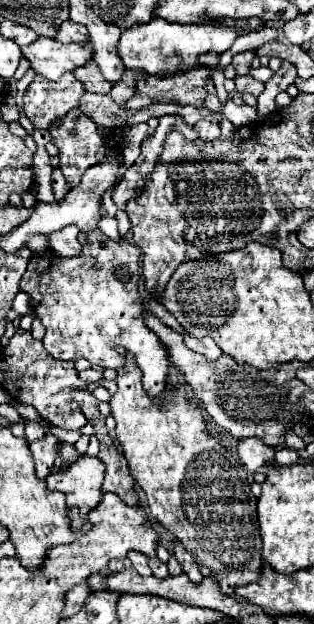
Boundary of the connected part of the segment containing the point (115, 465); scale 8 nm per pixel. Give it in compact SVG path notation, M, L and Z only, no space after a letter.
M102 444L98 458L106 466L106 476L102 484L102 492L114 492L128 504L138 504L140 494L134 488L134 480L128 472L128 462L124 456L118 454L114 444Z

